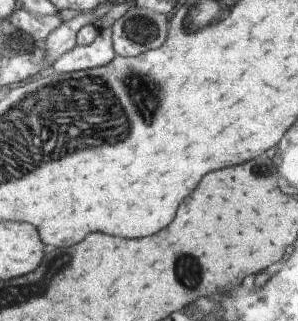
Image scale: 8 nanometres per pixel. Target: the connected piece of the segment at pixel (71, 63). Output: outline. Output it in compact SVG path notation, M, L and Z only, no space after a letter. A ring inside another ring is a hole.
M99 29L97 37L89 45L76 45L54 61L52 66L59 73L76 72L108 64L115 56L112 29Z

